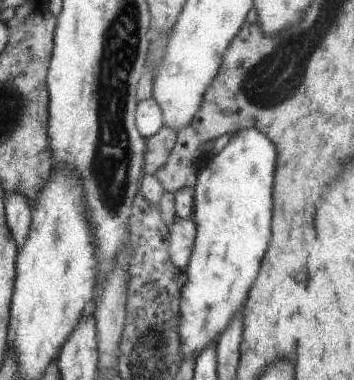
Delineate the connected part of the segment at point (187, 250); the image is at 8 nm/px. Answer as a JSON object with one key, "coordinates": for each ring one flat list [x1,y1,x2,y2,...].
{"coordinates":[[177,218,168,228,169,236,169,258,179,268,186,270,193,254,196,238,194,220,189,218]]}

